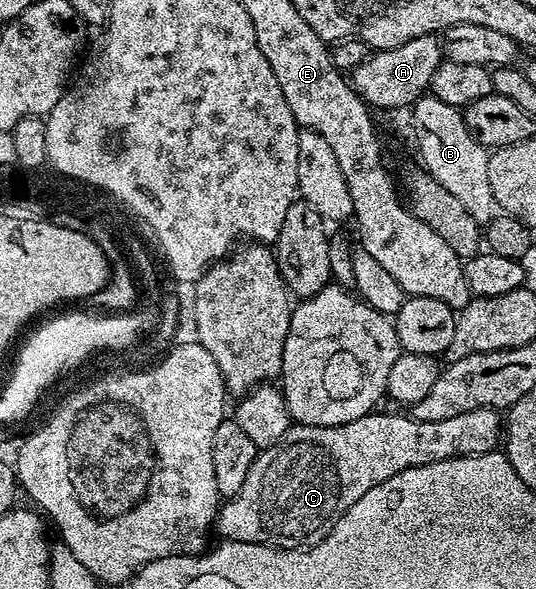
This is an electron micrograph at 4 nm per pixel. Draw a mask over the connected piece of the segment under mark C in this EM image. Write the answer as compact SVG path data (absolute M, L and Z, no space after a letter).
M493 407L472 409L472 413L448 417L448 421L416 421L406 413L378 414L371 413L356 421L331 427L291 426L278 444L259 450L240 493L229 496L219 506L217 534L219 531L226 541L259 543L265 547L282 547L285 551L314 547L332 533L332 525L336 525L336 521L340 521L340 517L344 517L347 509L356 505L368 489L376 489L376 485L388 481L388 477L396 477L396 473L404 473L404 469L432 465L436 461L497 451L504 439L503 416Z

